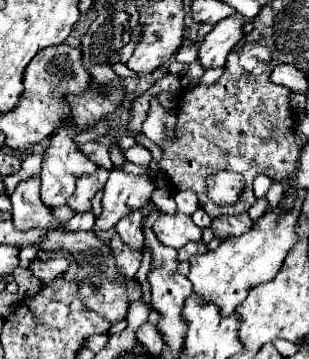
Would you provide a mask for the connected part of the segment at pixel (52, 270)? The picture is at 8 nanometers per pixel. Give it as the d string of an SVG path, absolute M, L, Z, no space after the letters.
M60 257L60 259L52 259L52 261L40 261L40 259L32 259L30 261L30 269L34 273L34 277L42 279L42 281L52 281L54 277L58 277L60 273L64 273L68 269L68 259Z

